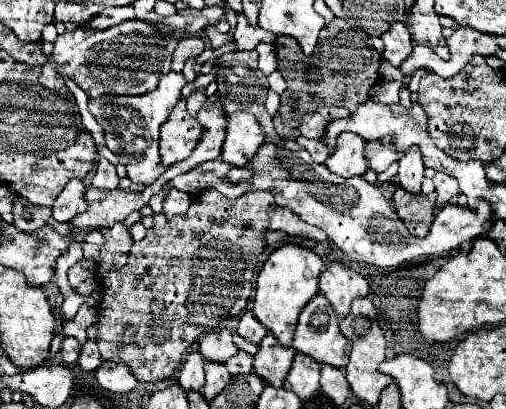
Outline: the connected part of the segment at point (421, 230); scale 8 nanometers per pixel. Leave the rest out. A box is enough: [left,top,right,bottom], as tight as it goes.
[392,188,434,236]

